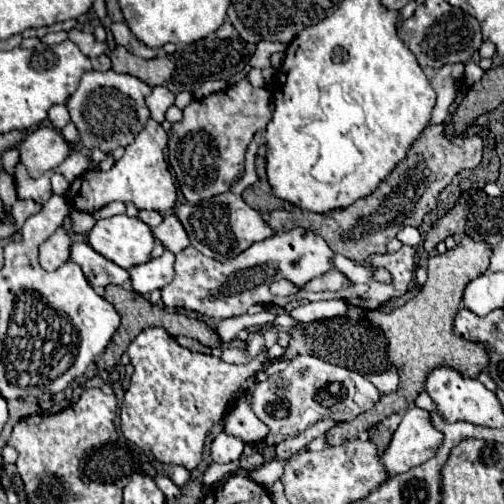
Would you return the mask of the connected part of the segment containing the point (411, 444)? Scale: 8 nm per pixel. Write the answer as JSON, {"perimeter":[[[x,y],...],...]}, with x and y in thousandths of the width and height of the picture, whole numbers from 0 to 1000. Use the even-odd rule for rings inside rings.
{"perimeter":[[[819,808],[780,859],[772,887],[756,903],[756,923],[772,946],[784,946],[855,911],[875,875],[879,863],[855,847],[851,819]]]}

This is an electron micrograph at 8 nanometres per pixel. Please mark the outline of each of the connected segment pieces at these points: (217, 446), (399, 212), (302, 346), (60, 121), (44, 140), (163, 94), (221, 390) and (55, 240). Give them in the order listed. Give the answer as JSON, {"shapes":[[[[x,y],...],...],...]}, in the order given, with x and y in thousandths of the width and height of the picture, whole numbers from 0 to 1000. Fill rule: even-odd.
{"shapes":[[[[435,859],[419,883],[419,907],[427,919],[458,919],[478,907],[486,879],[474,867],[458,867],[450,859]]],[[[847,248],[835,272],[815,288],[808,315],[796,319],[776,347],[728,391],[716,395],[688,415],[665,415],[653,423],[617,423],[601,415],[585,419],[538,419],[534,423],[534,446],[562,462],[569,454],[601,450],[617,454],[621,462],[637,466],[653,490],[704,518],[724,522],[736,506],[760,506],[768,502],[768,482],[788,466],[788,458],[804,446],[831,450],[839,442],[839,431],[863,415],[867,387],[899,359],[899,351],[919,335],[942,335],[954,323],[954,296],[958,280],[954,272],[883,272],[879,248]]],[[[605,641],[581,649],[573,657],[577,665],[577,677],[573,677],[573,688],[569,688],[569,700],[565,700],[565,712],[581,712],[585,704],[617,704],[617,692],[609,685],[609,661],[605,661]]],[[[109,208],[97,216],[97,240],[113,252],[113,256],[125,256],[133,244],[137,244],[137,224],[133,224],[133,212],[129,208]]],[[[77,252],[46,276],[38,300],[42,323],[54,331],[58,347],[77,351],[97,335],[117,331],[149,300],[149,288],[141,288],[117,260]]],[[[304,173],[304,185],[292,192],[292,208],[296,208],[300,232],[312,244],[323,244],[327,220],[347,208],[347,185],[339,185],[331,173]]],[[[323,649],[284,653],[260,677],[252,700],[260,708],[260,724],[268,736],[264,736],[260,764],[248,776],[240,815],[236,815],[246,867],[284,895],[302,899],[319,919],[363,923],[375,935],[399,919],[399,895],[403,895],[411,855],[438,831],[454,788],[478,768],[478,760],[486,760],[498,744],[510,740],[510,732],[518,732],[514,724],[518,712],[506,712],[490,724],[454,724],[438,708],[383,700],[359,688]]],[[[117,450],[93,478],[77,486],[77,518],[89,538],[109,538],[137,514],[141,470],[125,450]]]]}

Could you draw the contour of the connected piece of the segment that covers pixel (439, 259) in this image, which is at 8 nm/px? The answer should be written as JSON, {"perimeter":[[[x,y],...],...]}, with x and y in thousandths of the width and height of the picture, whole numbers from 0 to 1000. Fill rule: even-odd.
{"perimeter":[[[919,470],[899,498],[887,498],[879,506],[859,506],[851,514],[847,562],[815,597],[808,597],[800,609],[776,621],[752,625],[752,645],[772,677],[772,712],[792,732],[796,748],[792,772],[780,784],[760,784],[744,800],[744,815],[728,815],[704,827],[700,835],[669,839],[661,851],[653,851],[649,855],[653,883],[677,883],[681,875],[696,875],[696,867],[708,867],[708,859],[732,851],[736,843],[756,839],[764,827],[780,819],[800,819],[808,804],[815,804],[823,788],[835,780],[843,748],[871,724],[895,724],[919,748],[942,748],[966,728],[970,716],[966,688],[907,669],[899,661],[899,637],[919,597],[919,573],[935,554],[958,546],[970,534],[970,510],[974,510],[974,490],[962,478]]]}

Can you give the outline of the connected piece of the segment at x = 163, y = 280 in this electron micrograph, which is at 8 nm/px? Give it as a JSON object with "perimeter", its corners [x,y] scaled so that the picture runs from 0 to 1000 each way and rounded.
{"perimeter":[[[329,496],[315,514],[300,514],[284,526],[260,530],[256,534],[260,569],[280,585],[296,585],[308,573],[323,573],[331,562],[339,562],[347,546],[343,522],[347,522],[347,506]]]}

